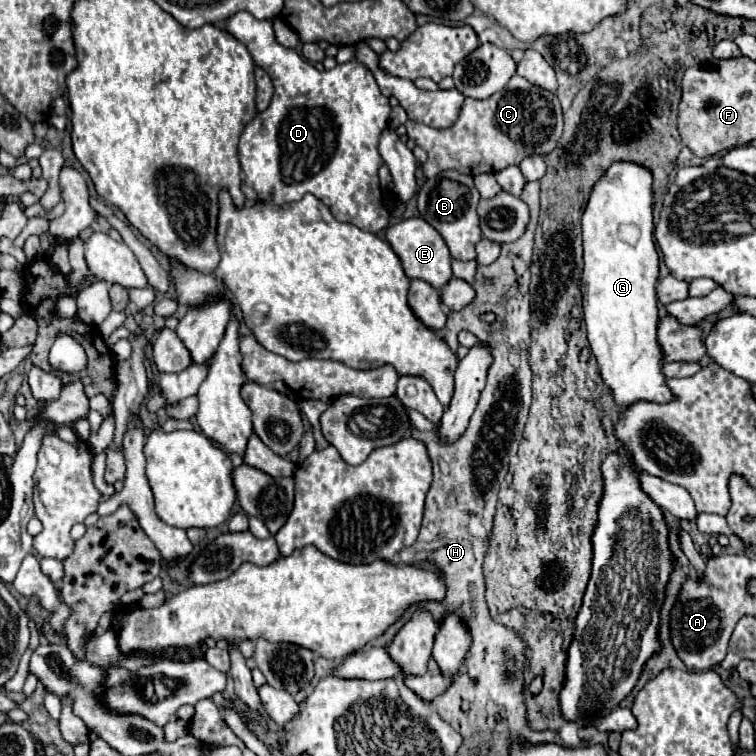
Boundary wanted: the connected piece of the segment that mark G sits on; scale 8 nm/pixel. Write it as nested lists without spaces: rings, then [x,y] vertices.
[[[615,162],[607,174],[595,184],[587,208],[583,212],[583,312],[587,338],[591,352],[597,358],[599,374],[605,386],[613,392],[615,404],[621,410],[627,410],[633,402],[657,402],[665,404],[675,400],[671,388],[667,388],[667,376],[663,374],[663,350],[657,340],[657,294],[655,282],[659,278],[659,254],[653,242],[653,192],[651,192],[651,172],[633,162]]]

